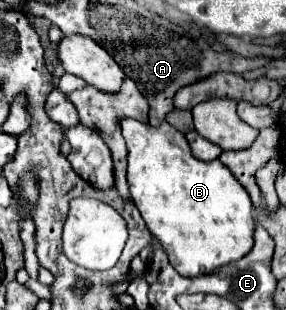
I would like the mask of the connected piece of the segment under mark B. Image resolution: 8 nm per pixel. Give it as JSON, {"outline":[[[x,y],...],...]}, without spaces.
{"outline":[[[122,119],[122,135],[128,145],[128,185],[130,197],[138,207],[142,219],[146,221],[148,231],[160,241],[170,263],[176,267],[180,275],[196,277],[202,273],[210,273],[216,267],[242,259],[252,249],[252,203],[248,193],[236,183],[236,177],[224,167],[224,163],[216,161],[198,161],[192,157],[186,137],[176,131],[168,121],[160,127],[152,127],[150,123],[140,123],[138,119]]]}

